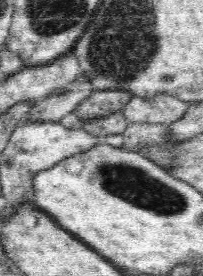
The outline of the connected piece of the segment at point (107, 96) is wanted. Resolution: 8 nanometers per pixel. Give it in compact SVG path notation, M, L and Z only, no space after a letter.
M94 90L76 107L76 115L80 123L92 121L96 117L106 117L123 111L130 98L126 90Z

